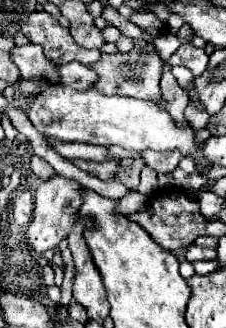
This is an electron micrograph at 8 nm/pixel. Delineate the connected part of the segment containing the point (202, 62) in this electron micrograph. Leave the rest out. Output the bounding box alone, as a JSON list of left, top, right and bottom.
[166,42,208,76]

